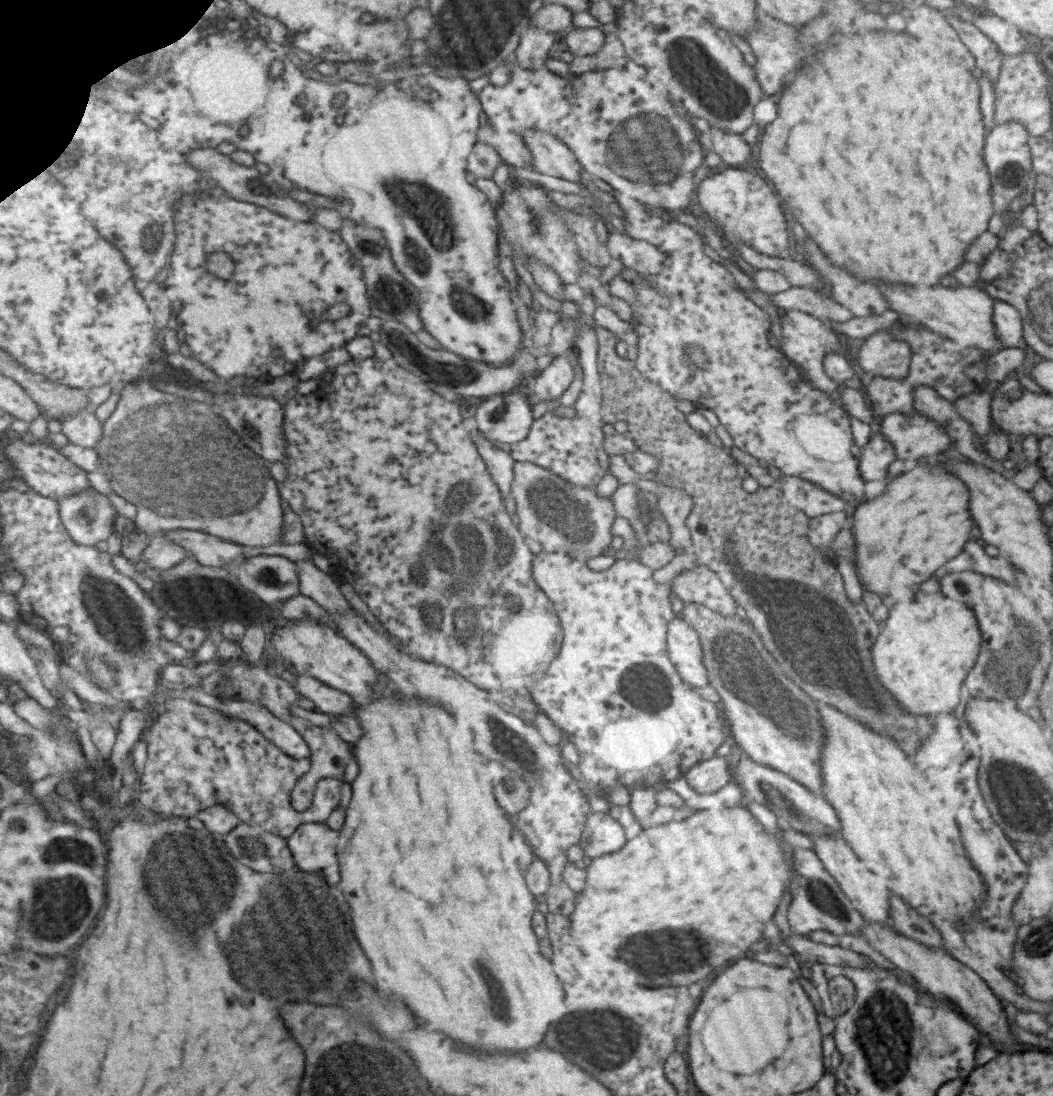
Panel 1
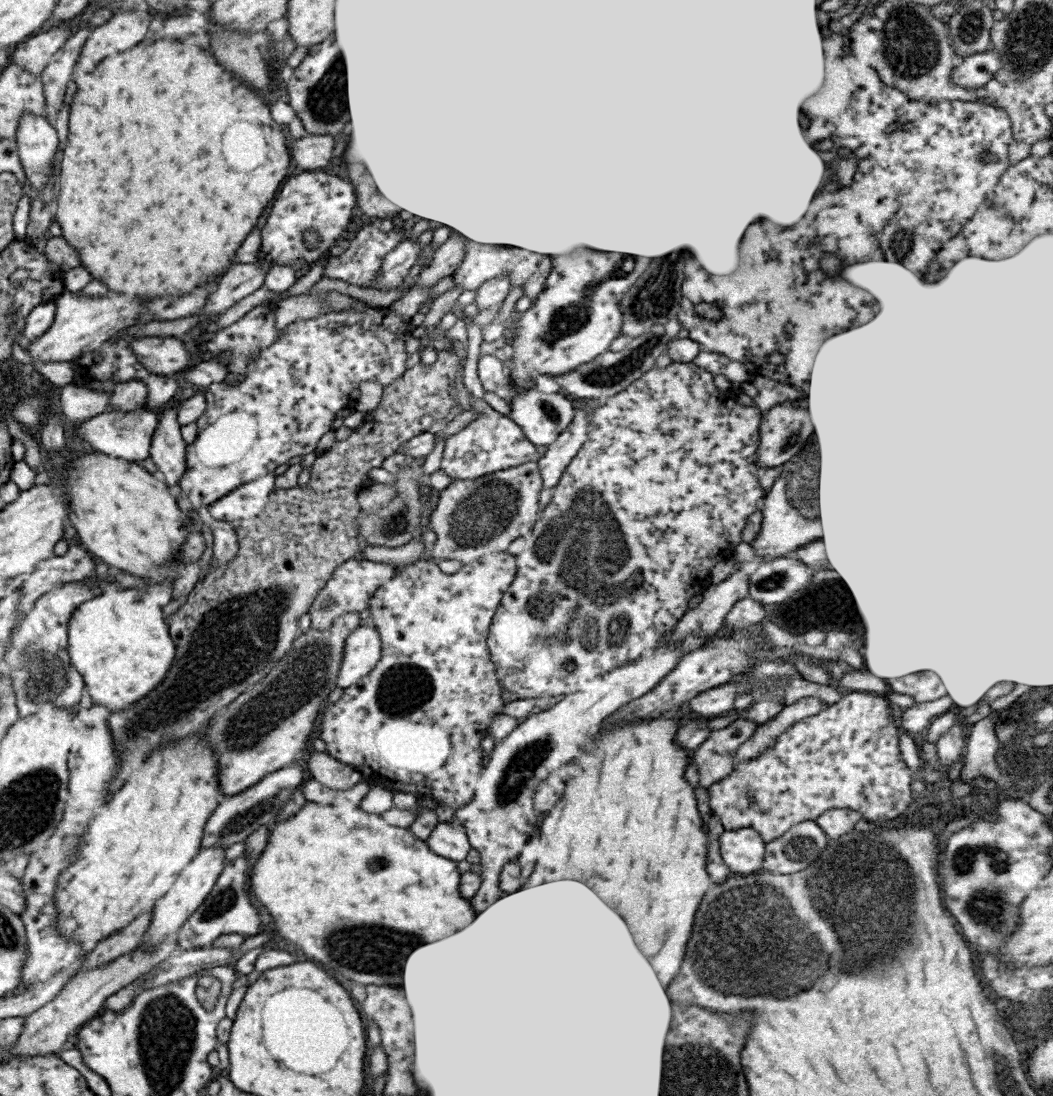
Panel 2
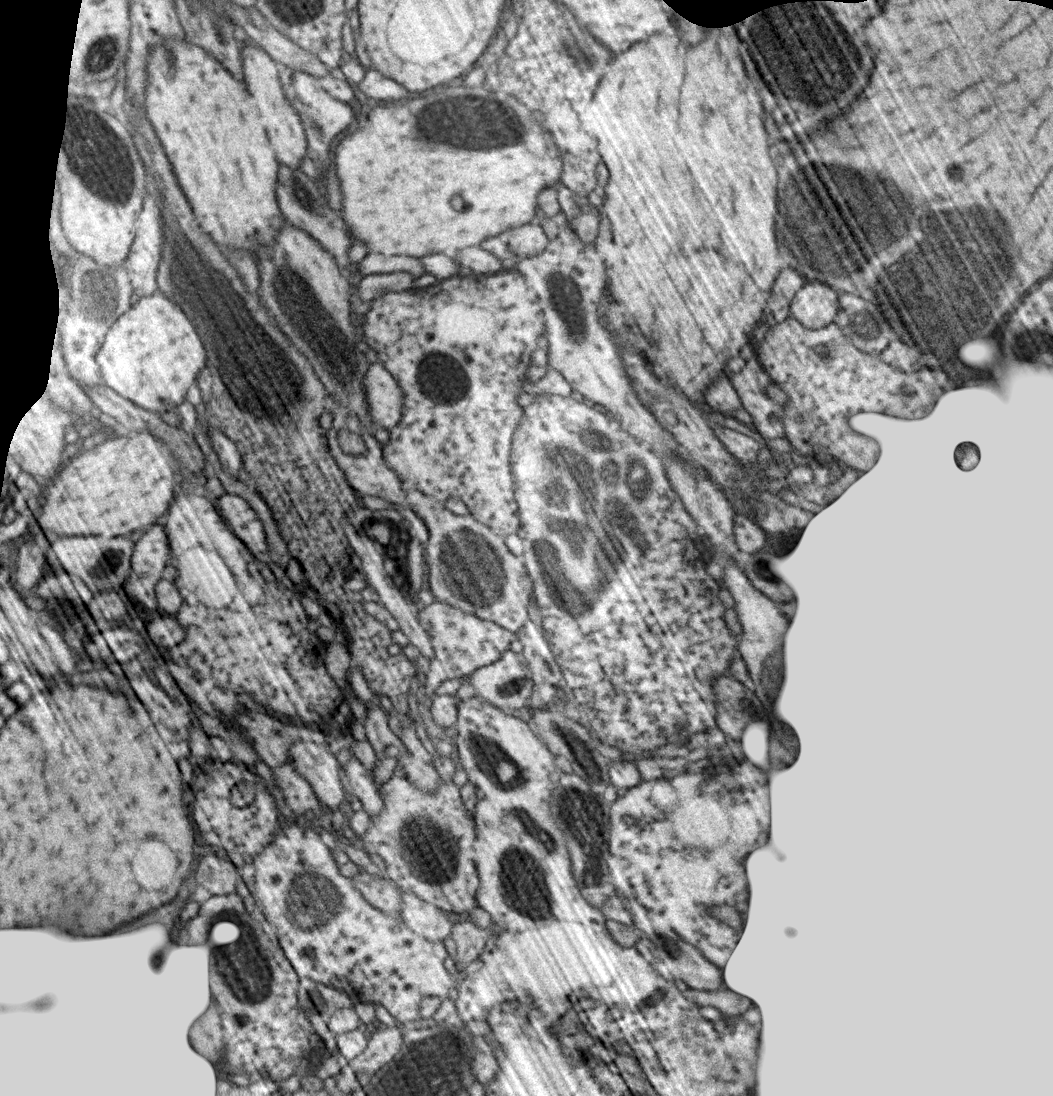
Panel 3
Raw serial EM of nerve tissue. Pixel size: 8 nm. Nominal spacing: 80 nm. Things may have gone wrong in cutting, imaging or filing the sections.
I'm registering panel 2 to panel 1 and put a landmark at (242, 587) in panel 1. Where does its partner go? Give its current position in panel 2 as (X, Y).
(810, 587)

